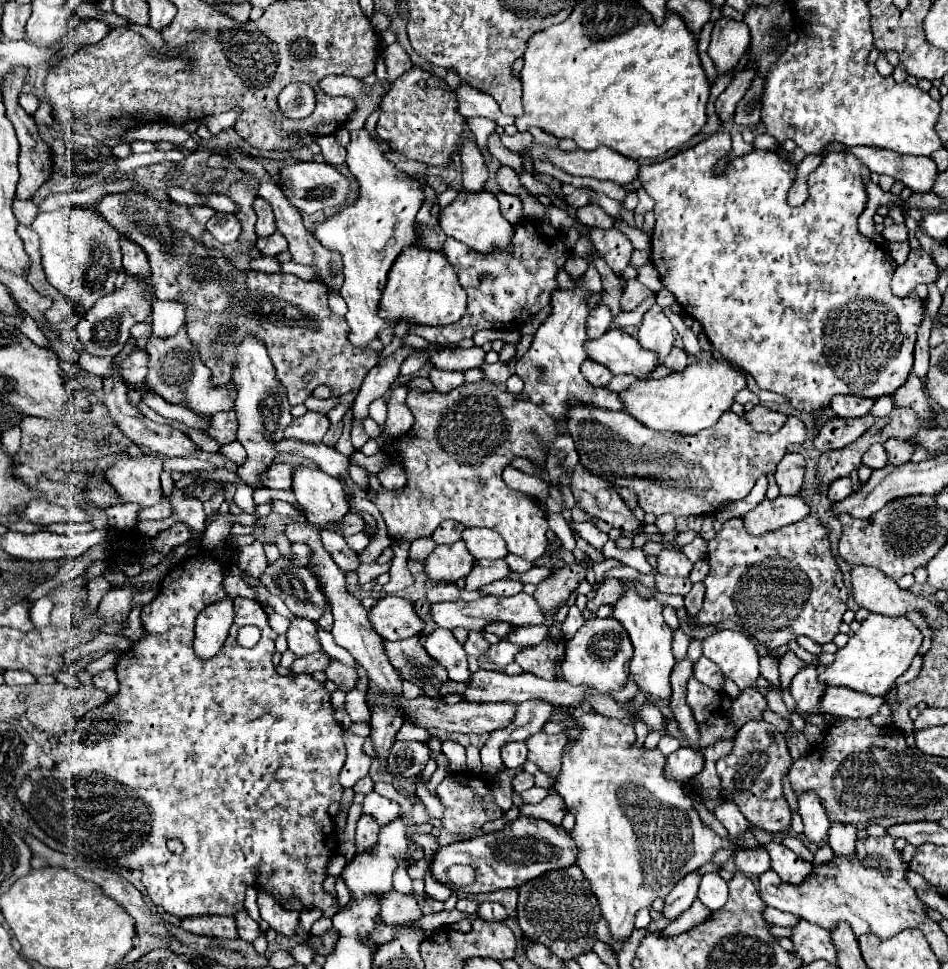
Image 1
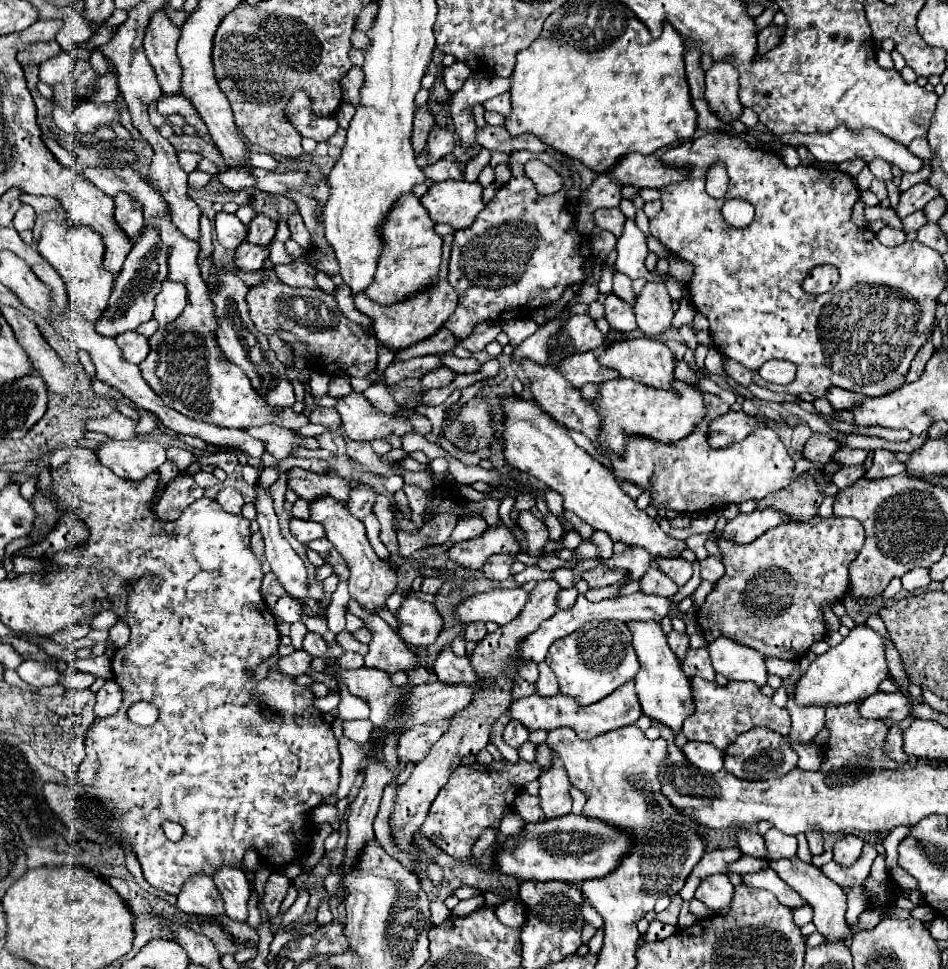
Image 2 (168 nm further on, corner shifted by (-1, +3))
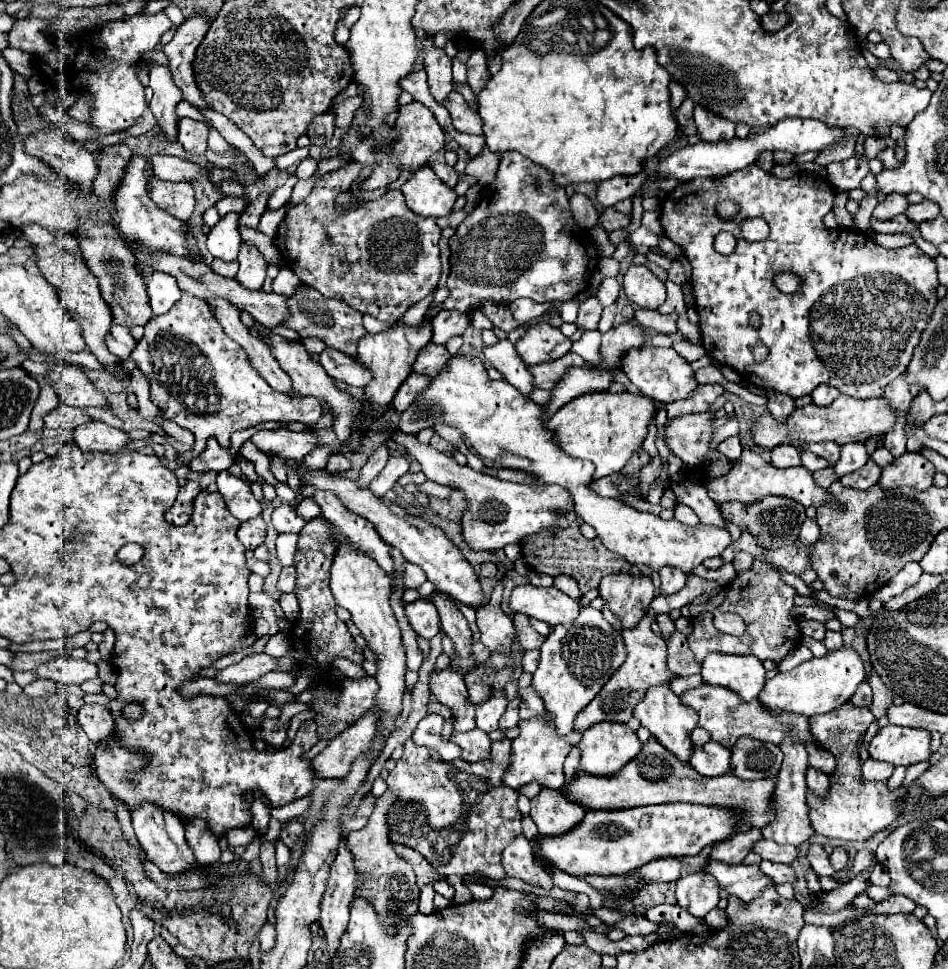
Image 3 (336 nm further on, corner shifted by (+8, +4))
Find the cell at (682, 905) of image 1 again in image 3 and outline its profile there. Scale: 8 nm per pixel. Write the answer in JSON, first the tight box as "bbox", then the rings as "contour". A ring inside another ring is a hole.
{"bbox":[709,828,763,864],"contour":[[[749,828],[745,832],[737,832],[729,840],[715,844],[709,858],[727,862],[727,864],[741,864],[745,860],[745,856],[751,852],[751,846],[755,846],[755,842],[759,842],[759,840],[763,840],[759,828]]]}

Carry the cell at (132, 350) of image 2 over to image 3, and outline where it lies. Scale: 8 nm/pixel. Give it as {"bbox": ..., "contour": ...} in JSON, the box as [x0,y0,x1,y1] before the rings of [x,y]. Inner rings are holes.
{"bbox":[105,324,135,360],"contour":[[[113,324],[111,330],[107,332],[107,338],[105,338],[107,346],[109,346],[109,352],[115,354],[117,358],[121,360],[127,360],[135,348],[135,338],[129,334],[129,328],[127,326],[119,326],[119,324]]]}

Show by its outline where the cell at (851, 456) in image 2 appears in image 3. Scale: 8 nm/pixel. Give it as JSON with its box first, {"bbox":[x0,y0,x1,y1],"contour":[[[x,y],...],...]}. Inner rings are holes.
{"bbox":[801,450,829,472],"contour":[[[801,450],[801,466],[807,468],[809,472],[815,472],[815,470],[827,468],[829,462],[823,460],[823,458],[819,458],[819,456],[815,456],[815,454],[809,452],[809,450]]]}

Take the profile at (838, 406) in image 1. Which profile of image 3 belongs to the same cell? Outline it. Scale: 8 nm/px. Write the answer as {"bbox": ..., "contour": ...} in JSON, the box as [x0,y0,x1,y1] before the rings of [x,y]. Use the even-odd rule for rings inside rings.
{"bbox":[811,384,841,406],"contour":[[[823,384],[823,386],[817,386],[813,392],[811,392],[811,398],[813,398],[813,404],[819,404],[819,406],[827,406],[831,404],[841,392]]]}

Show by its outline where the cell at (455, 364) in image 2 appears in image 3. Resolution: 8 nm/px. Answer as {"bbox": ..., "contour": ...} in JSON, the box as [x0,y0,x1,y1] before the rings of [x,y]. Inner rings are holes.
{"bbox":[413,342,449,376],"contour":[[[429,342],[423,350],[419,350],[419,356],[417,356],[415,364],[413,364],[413,372],[425,374],[425,376],[439,374],[439,370],[443,368],[443,364],[445,364],[447,360],[449,360],[447,348]]]}

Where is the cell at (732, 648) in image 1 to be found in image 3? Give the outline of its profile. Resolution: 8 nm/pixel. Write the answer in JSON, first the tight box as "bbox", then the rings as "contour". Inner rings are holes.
{"bbox":[701,654,767,700],"contour":[[[709,654],[701,666],[703,682],[723,686],[741,696],[741,700],[755,700],[765,684],[767,670],[757,658]]]}

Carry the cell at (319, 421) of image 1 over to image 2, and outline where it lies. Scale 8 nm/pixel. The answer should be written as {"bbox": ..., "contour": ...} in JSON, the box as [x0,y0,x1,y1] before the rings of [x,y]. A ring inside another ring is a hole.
{"bbox":[84,169,310,429],"contour":[[[84,169],[84,175],[90,183],[94,183],[100,191],[104,191],[110,197],[116,197],[118,193],[128,193],[134,197],[144,211],[144,219],[148,225],[154,225],[160,233],[160,239],[164,245],[168,245],[168,279],[180,281],[188,289],[188,305],[182,311],[182,315],[168,325],[158,327],[158,331],[148,339],[150,341],[150,353],[140,363],[140,371],[144,381],[156,391],[156,395],[162,397],[162,401],[180,411],[186,417],[192,417],[196,421],[206,421],[222,427],[250,427],[250,425],[264,425],[264,423],[276,423],[288,429],[300,429],[310,423],[306,415],[298,415],[292,409],[284,409],[280,413],[272,413],[270,407],[266,407],[264,399],[256,395],[256,391],[250,385],[250,379],[246,373],[232,365],[222,349],[216,343],[214,329],[216,329],[216,317],[214,317],[214,305],[208,297],[208,287],[200,275],[196,257],[200,251],[200,245],[196,241],[184,239],[180,235],[180,229],[172,223],[172,217],[168,217],[168,205],[160,191],[148,183],[140,173],[134,169]]]}

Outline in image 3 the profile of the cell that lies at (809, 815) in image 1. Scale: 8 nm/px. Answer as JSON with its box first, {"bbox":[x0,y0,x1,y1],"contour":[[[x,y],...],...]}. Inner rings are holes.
{"bbox":[809,844,835,876],"contour":[[[813,844],[809,848],[809,864],[813,866],[813,870],[819,874],[819,876],[833,876],[835,874],[835,868],[829,864],[829,854],[823,850],[823,846],[819,844]]]}

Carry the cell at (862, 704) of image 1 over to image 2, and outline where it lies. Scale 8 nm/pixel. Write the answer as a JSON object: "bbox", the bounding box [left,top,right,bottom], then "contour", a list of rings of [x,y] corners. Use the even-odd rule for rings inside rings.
{"bbox":[858,691,910,721],"contour":[[[878,691],[876,695],[870,695],[868,699],[862,699],[858,703],[858,711],[864,717],[892,719],[892,721],[902,721],[904,717],[910,715],[908,699],[898,691],[896,693]]]}

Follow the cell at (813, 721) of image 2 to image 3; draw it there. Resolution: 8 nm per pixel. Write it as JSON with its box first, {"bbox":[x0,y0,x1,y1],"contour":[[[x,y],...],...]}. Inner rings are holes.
{"bbox":[761,738,815,846],"contour":[[[785,738],[781,744],[781,752],[785,754],[781,770],[777,774],[777,786],[771,794],[771,804],[787,804],[787,808],[779,808],[775,814],[775,820],[761,828],[763,838],[771,838],[779,844],[793,844],[799,846],[807,842],[815,830],[811,830],[809,822],[809,806],[807,806],[807,786],[805,786],[805,772],[807,772],[807,750],[803,742],[795,742],[791,738]]]}

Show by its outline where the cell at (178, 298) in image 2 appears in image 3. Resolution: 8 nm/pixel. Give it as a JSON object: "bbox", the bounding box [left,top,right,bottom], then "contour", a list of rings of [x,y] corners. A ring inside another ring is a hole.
{"bbox":[149,272,181,314],"contour":[[[153,272],[149,278],[149,296],[153,312],[165,314],[181,298],[181,290],[173,276],[163,272]]]}

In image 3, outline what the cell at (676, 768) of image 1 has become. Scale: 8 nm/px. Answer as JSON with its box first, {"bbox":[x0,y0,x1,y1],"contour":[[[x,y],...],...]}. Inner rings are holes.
{"bbox":[691,742,731,776],"contour":[[[707,742],[705,746],[695,746],[691,756],[691,766],[703,776],[723,776],[731,772],[731,750],[717,744]]]}

